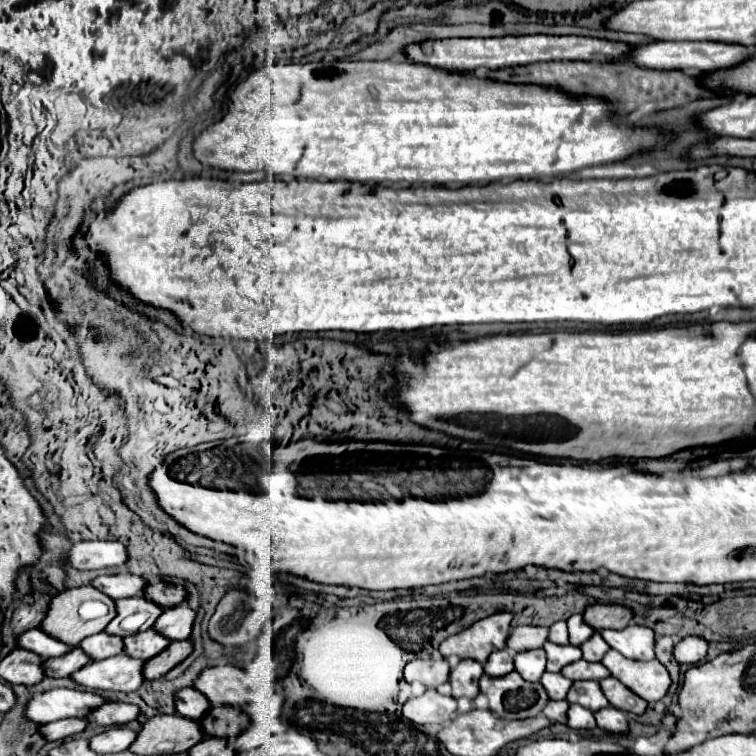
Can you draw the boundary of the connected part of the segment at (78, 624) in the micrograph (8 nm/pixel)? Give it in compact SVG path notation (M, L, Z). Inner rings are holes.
M81 586L81 588L63 590L57 596L53 596L49 600L49 610L45 614L45 620L41 622L39 628L45 630L51 638L57 638L65 644L77 646L83 638L101 632L113 616L115 616L115 608L113 608L113 600L109 596L105 596L103 592L97 592L95 588ZM85 600L105 602L109 606L109 614L105 614L103 618L87 620L87 622L81 620L77 614L77 608Z

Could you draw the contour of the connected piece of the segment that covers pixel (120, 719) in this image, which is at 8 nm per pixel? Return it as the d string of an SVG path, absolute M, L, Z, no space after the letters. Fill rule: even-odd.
M105 702L103 706L99 706L93 712L89 712L85 718L91 724L97 724L97 726L113 726L113 724L123 726L123 722L129 724L137 716L139 716L139 708L133 706L133 704L125 704L125 702Z

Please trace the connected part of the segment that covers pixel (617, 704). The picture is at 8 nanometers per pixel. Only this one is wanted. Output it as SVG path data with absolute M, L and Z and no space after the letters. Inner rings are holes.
M609 676L605 680L599 682L607 700L611 702L613 708L623 710L623 712L631 712L631 714L643 714L647 708L647 702L641 700L635 692L631 692L629 688L625 688L617 678Z

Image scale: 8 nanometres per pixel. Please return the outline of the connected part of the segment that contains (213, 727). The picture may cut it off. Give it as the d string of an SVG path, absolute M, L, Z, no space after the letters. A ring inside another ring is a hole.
M225 706L211 708L199 722L205 736L213 736L213 738L237 736L247 728L247 724L249 724L249 718L245 712L241 712L241 708L225 708ZM213 718L219 720L219 724L209 722Z

